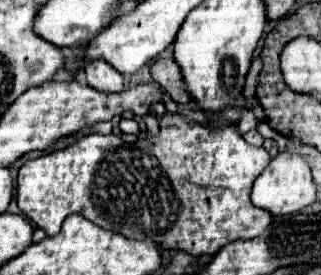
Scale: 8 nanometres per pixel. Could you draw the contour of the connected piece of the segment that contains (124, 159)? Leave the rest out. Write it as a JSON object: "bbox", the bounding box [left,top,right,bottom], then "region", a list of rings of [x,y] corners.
{"bbox":[17,114,271,256],"region":[[[165,114],[161,118],[161,130],[157,136],[151,136],[151,138],[143,138],[143,140],[137,140],[133,144],[127,144],[123,138],[115,136],[115,134],[109,134],[109,136],[101,136],[101,134],[89,134],[89,136],[83,136],[81,140],[77,140],[73,146],[65,148],[65,150],[57,150],[57,152],[51,152],[51,154],[45,154],[45,156],[39,156],[35,160],[29,160],[25,162],[21,168],[19,168],[19,174],[17,174],[17,206],[19,210],[31,218],[47,236],[55,236],[59,230],[61,230],[61,224],[67,216],[71,214],[83,214],[83,218],[87,218],[89,222],[109,230],[109,232],[115,232],[115,234],[121,234],[125,238],[131,238],[131,240],[153,240],[157,242],[159,248],[165,248],[165,250],[183,250],[187,254],[193,254],[193,256],[201,256],[201,254],[215,254],[219,252],[225,244],[229,242],[235,242],[235,240],[251,240],[259,234],[265,232],[265,228],[269,226],[271,222],[271,216],[265,212],[265,210],[259,210],[251,204],[249,200],[249,194],[251,194],[251,186],[255,182],[255,178],[267,168],[269,164],[269,152],[265,148],[255,148],[255,146],[249,146],[243,136],[239,134],[239,130],[235,126],[223,126],[223,128],[215,128],[215,130],[209,130],[207,126],[199,126],[195,122],[189,122],[185,120],[183,116],[179,114]]]}

